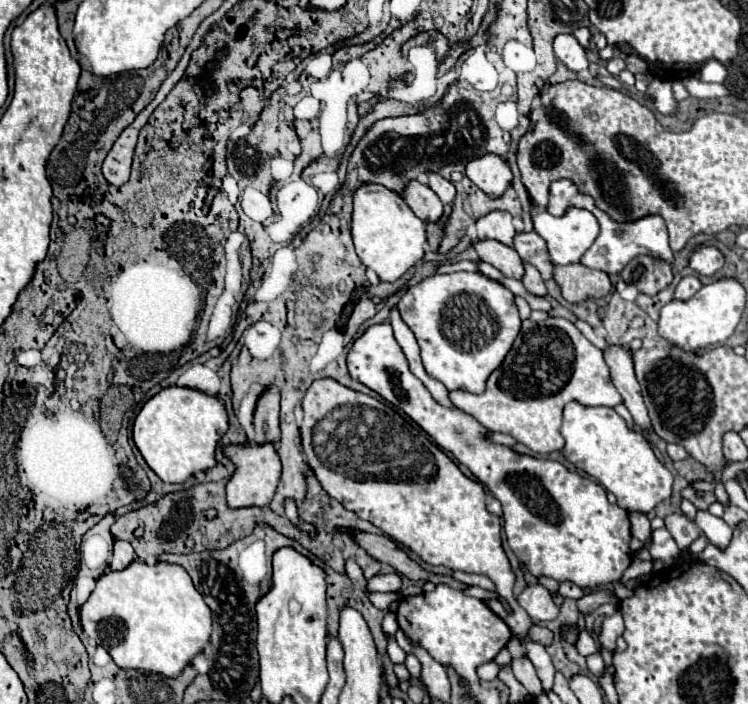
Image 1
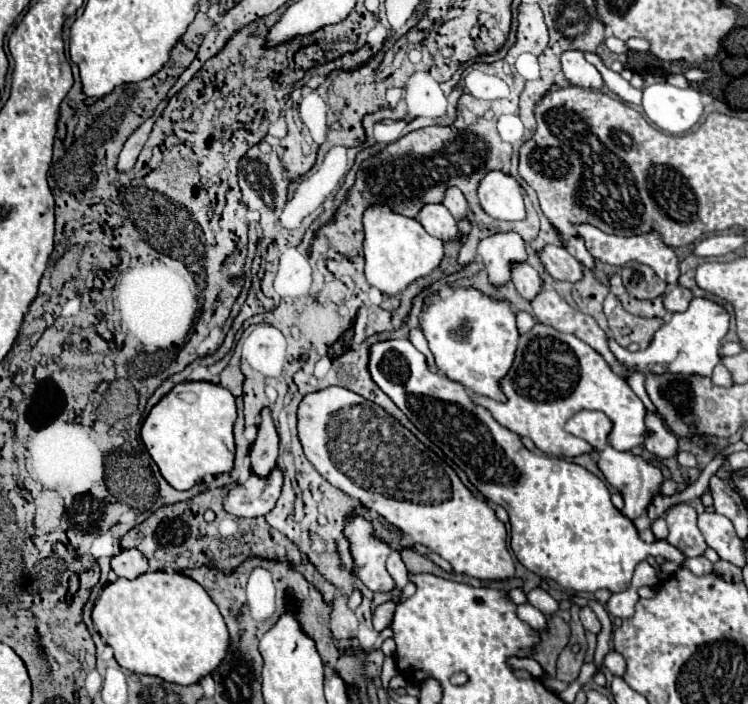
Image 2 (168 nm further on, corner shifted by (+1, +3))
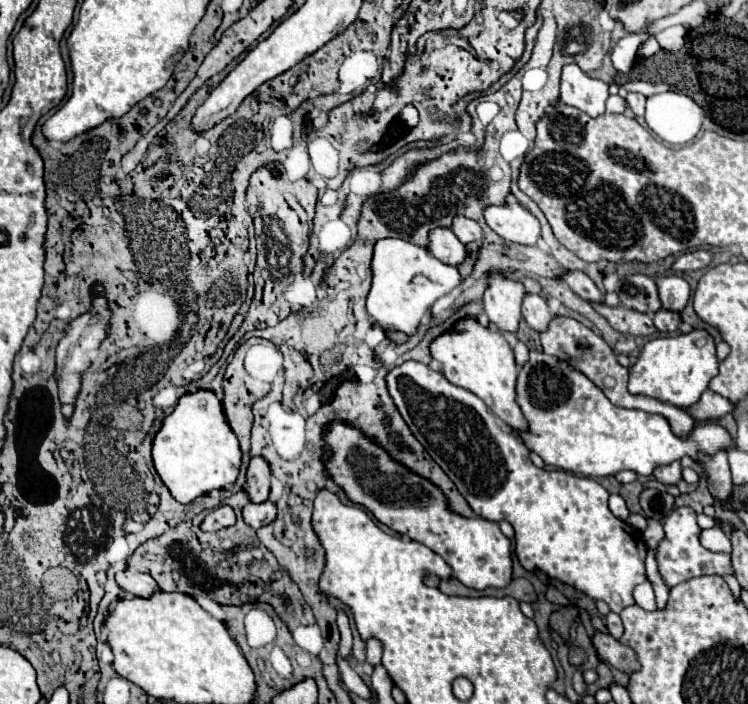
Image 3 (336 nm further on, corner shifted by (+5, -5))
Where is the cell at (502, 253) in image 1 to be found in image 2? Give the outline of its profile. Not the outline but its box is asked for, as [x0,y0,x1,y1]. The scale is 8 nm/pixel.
[510,262,542,300]

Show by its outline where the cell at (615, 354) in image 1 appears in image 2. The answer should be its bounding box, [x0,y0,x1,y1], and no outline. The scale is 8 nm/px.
[644,410,678,458]

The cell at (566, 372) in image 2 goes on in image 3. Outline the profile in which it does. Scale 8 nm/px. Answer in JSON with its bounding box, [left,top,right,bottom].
[516,352,732,478]

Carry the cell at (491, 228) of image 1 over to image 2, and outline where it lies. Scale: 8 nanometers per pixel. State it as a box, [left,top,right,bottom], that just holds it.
[478,230,528,284]

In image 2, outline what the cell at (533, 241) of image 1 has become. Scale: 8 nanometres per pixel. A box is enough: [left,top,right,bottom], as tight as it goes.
[538,244,582,282]

